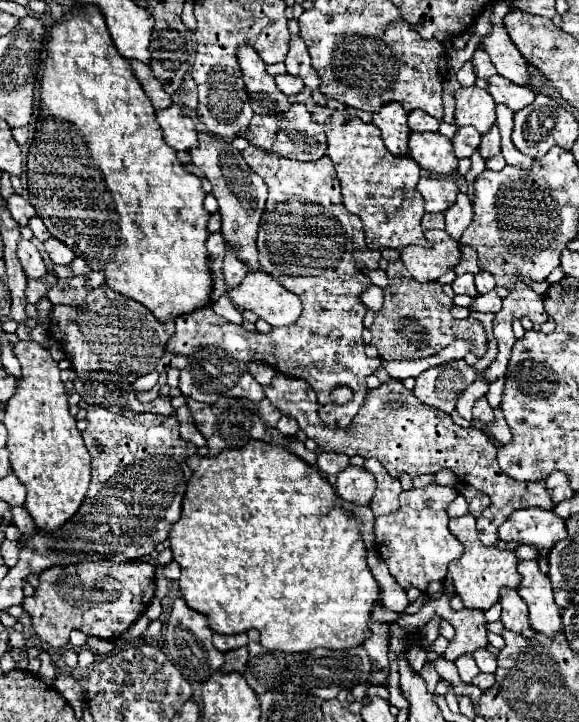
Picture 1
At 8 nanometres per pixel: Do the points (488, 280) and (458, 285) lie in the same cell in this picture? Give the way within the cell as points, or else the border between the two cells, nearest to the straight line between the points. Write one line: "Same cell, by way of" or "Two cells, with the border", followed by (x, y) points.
Two cells, with the border (475, 276), (475, 286), (478, 295)

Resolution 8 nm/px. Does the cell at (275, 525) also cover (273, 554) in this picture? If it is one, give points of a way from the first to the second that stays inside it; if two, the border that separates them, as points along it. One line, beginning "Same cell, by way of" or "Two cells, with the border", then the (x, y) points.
Same cell, by way of (275, 541)

